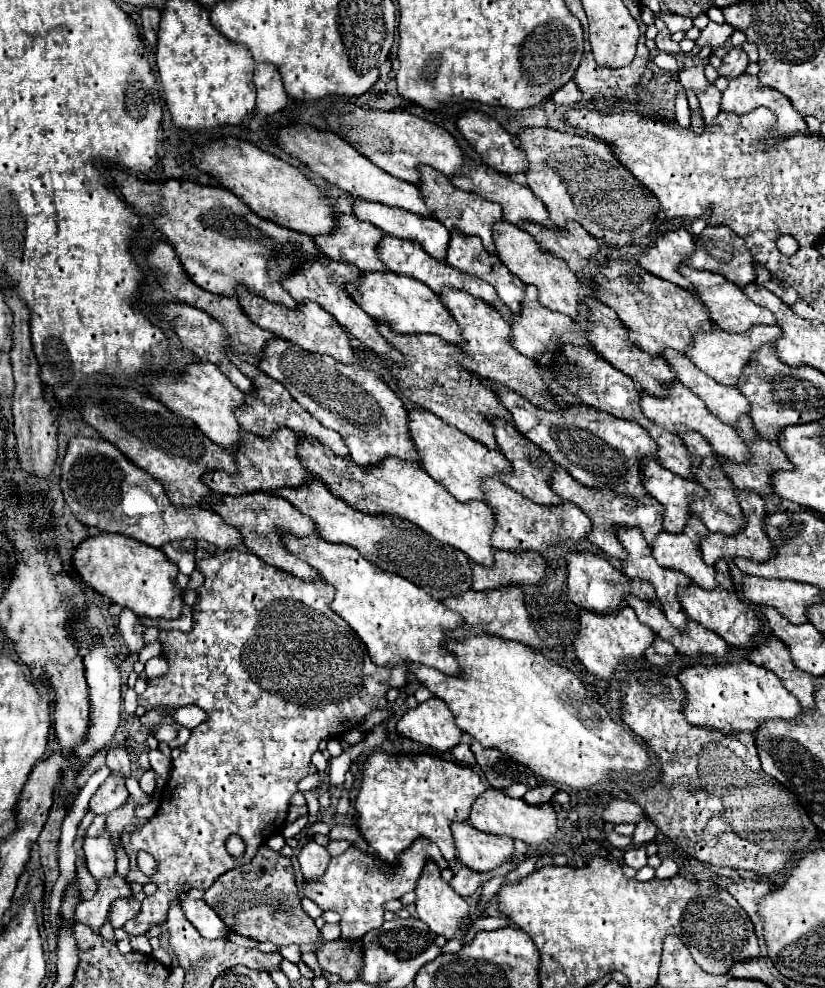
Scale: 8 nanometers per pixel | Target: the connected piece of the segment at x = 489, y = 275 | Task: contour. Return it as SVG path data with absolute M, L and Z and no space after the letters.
M451 231L451 241L449 241L449 247L447 247L447 265L463 271L463 273L469 273L469 275L475 275L483 281L487 281L489 285L495 287L499 299L513 311L513 313L519 313L519 301L521 297L525 295L525 283L521 279L517 279L513 273L507 271L507 267L503 267L501 259L489 251L485 251L485 247L481 247L481 239L477 237L471 237L471 235L461 235L459 231Z

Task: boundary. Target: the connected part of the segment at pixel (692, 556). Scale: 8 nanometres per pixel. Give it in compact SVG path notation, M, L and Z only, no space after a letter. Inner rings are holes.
M691 513L685 523L685 531L677 535L661 531L657 539L651 543L651 553L657 559L657 563L661 563L661 567L681 571L697 585L713 589L717 585L715 569L701 559L699 551L699 541L701 537L705 537L705 533L709 533L707 527L695 513Z

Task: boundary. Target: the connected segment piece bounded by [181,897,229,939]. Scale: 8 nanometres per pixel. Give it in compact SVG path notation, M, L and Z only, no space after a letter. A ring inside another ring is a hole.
M185 897L181 902L181 908L185 917L191 921L191 925L205 937L205 939L221 939L227 937L229 929L219 919L217 913L203 901Z

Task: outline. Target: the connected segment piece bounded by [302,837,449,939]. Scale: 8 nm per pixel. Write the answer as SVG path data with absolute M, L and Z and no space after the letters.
M425 837L415 839L413 845L409 849L405 849L403 855L397 857L399 869L389 867L389 875L387 875L385 863L379 857L375 857L371 853L363 853L357 847L349 847L343 855L333 857L329 861L327 871L317 881L313 881L312 884L305 882L302 894L315 901L321 909L337 911L343 917L343 923L341 923L341 931L343 931L341 937L343 939L359 939L365 933L381 927L383 913L385 913L383 911L385 901L399 899L407 891L415 889L415 883L417 883L419 873L425 867L427 859L433 859L441 869L449 867L449 863L443 859L439 847Z

